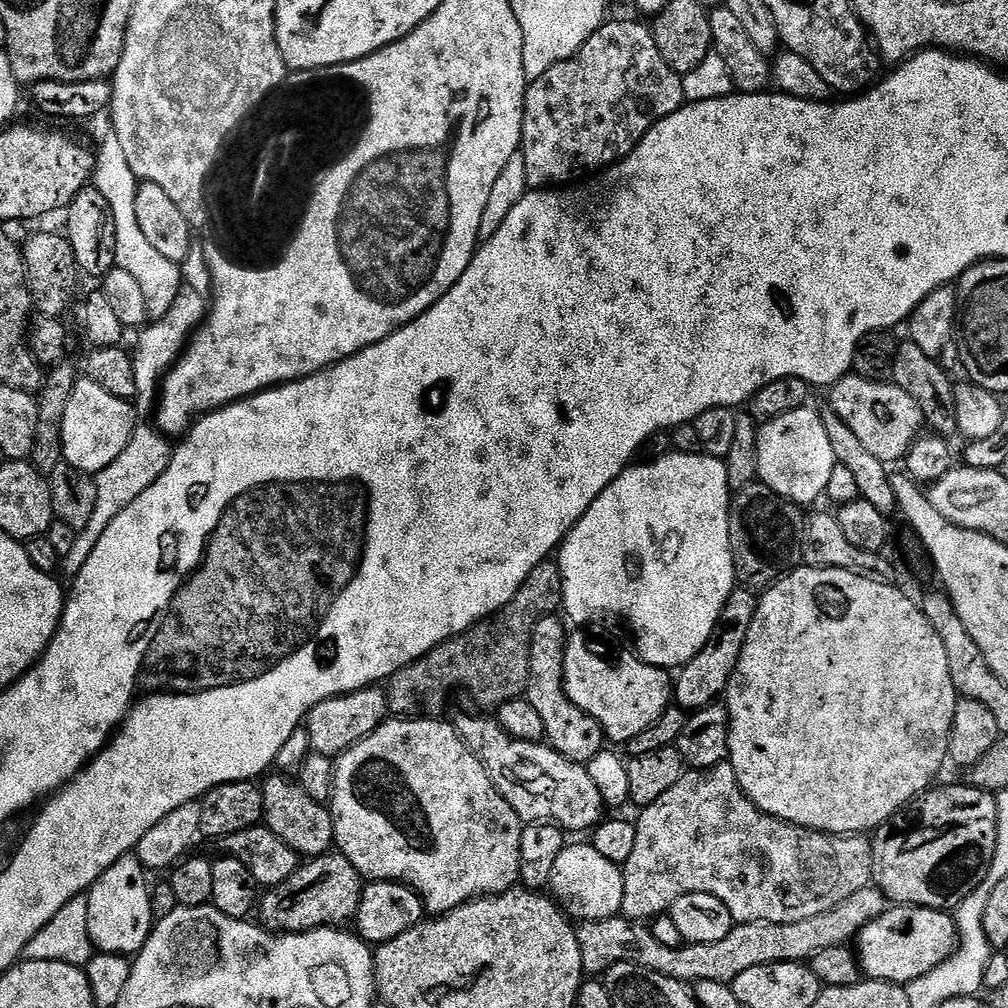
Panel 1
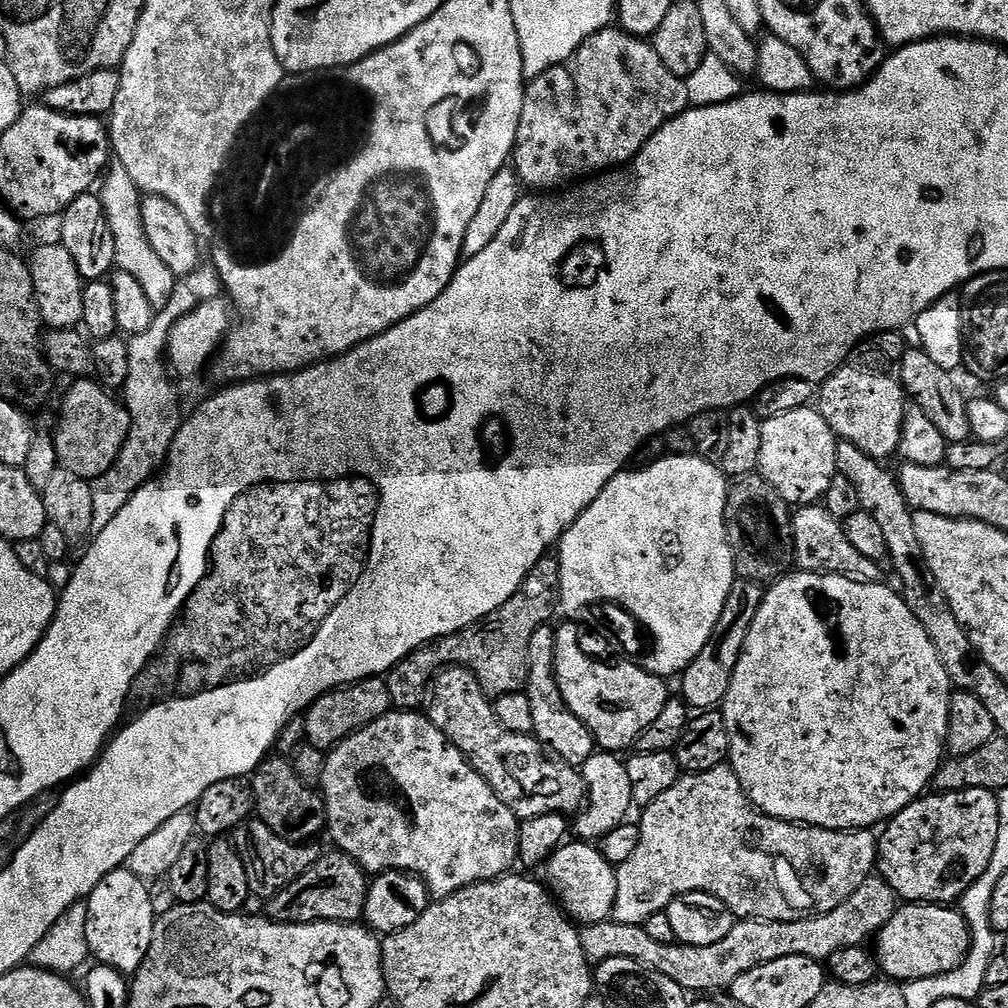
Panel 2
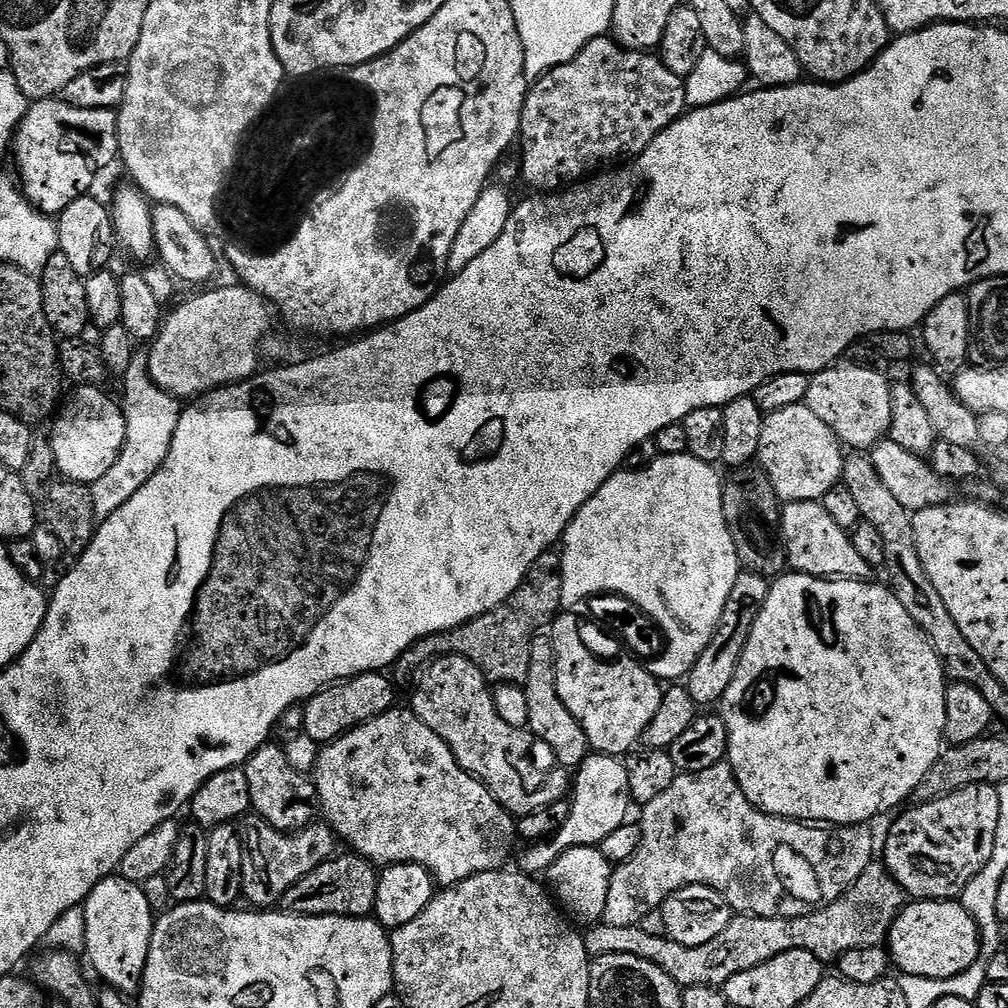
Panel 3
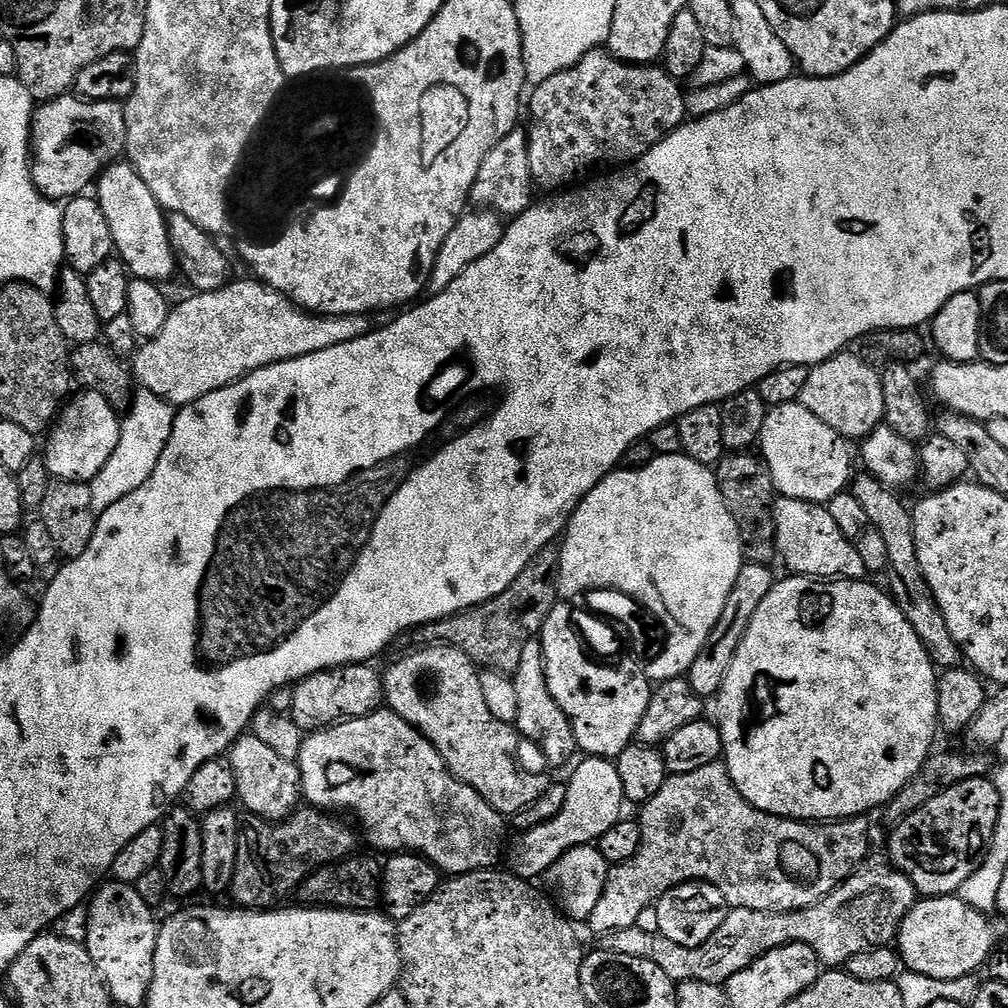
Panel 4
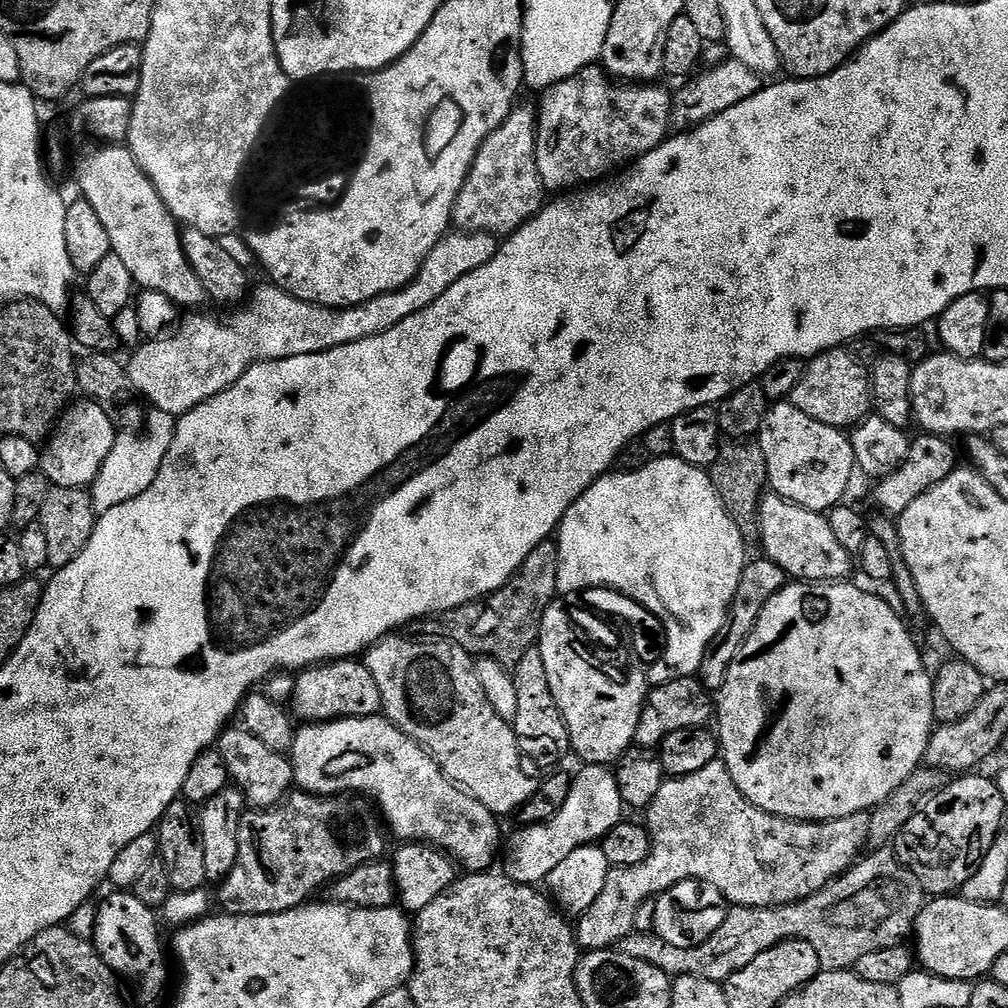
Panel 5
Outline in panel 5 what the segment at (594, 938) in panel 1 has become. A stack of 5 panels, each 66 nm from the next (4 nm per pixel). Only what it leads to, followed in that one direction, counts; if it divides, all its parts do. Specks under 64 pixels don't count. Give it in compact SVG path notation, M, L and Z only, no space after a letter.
M891 847L869 851L859 862L852 865L843 876L827 884L822 890L815 892L810 898L798 901L797 904L783 904L777 908L737 908L733 907L728 916L710 934L706 942L693 948L670 946L655 934L633 934L622 938L618 950L629 958L638 958L642 962L650 962L650 966L658 966L670 977L693 976L694 978L710 978L726 981L730 974L750 966L758 954L770 950L787 940L805 940L814 946L818 954L821 969L826 972L842 972L855 969L858 958L870 954L870 950L886 950L903 945L904 940L913 935L918 914L926 903L924 887L914 878L912 871L896 857Z

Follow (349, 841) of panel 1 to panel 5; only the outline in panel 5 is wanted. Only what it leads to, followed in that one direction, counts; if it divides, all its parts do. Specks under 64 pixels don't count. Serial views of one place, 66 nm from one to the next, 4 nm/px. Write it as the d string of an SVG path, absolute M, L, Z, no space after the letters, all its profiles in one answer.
M377 714L375 716L367 716L366 718L354 718L353 720L329 720L327 724L310 724L305 723L304 728L295 733L290 745L290 759L292 761L292 775L294 777L294 784L299 791L312 792L316 796L343 796L345 794L359 794L367 798L373 805L378 806L379 815L382 817L383 823L386 825L387 831L392 832L397 836L397 841L400 842L419 842L422 844L430 844L433 848L440 849L441 852L452 857L453 861L465 873L471 874L473 872L486 872L493 867L492 864L497 863L498 853L502 848L502 838L500 840L500 824L493 812L486 810L486 806L482 806L482 802L478 802L469 792L462 791L457 784L453 784L451 780L445 776L437 765L436 761L428 751L420 744L415 742L407 736L402 730L398 730L398 726L394 726L383 715Z

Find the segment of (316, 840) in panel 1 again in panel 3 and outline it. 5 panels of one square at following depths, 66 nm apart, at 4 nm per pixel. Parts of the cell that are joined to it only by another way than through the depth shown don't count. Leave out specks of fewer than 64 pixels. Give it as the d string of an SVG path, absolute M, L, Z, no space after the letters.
M269 742L258 749L243 767L249 783L251 811L261 820L280 832L295 832L307 828L320 812L319 796L311 777L293 768L283 747Z

